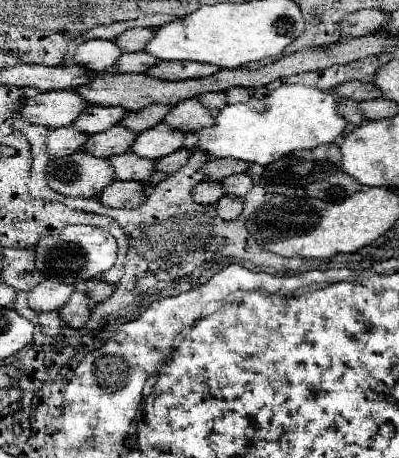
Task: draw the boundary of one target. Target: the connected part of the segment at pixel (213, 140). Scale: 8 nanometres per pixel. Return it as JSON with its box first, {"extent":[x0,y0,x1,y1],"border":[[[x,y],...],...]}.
{"extent":[195,83,347,165],"border":[[[283,83],[279,89],[271,91],[263,99],[253,97],[247,103],[225,105],[221,111],[215,113],[215,125],[213,127],[203,127],[203,129],[195,131],[195,135],[199,137],[197,147],[201,151],[205,151],[207,157],[215,157],[215,159],[231,157],[231,159],[241,159],[247,163],[269,165],[269,163],[281,159],[283,155],[287,155],[291,151],[315,149],[321,143],[333,143],[343,133],[343,129],[347,125],[345,119],[337,115],[337,105],[339,105],[339,99],[329,91],[319,91],[319,89],[305,87],[305,85]]]}

